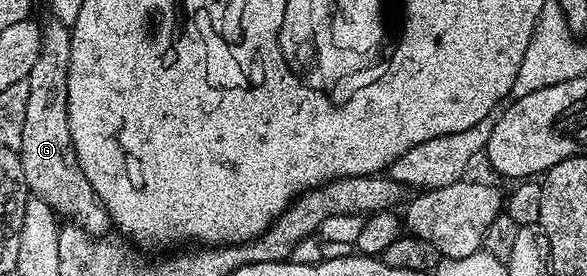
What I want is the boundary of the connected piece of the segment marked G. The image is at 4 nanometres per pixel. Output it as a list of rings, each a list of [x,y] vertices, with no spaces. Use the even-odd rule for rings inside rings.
[[[51,19],[48,25],[42,26],[42,30],[41,55],[37,55],[37,63],[33,63],[33,71],[26,80],[29,83],[29,103],[25,103],[25,131],[21,131],[21,143],[17,150],[21,167],[25,171],[25,183],[30,196],[41,198],[60,218],[81,227],[91,238],[98,239],[112,228],[112,224],[107,208],[101,203],[97,191],[93,191],[89,179],[85,179],[85,171],[81,171],[73,147],[73,139],[69,135],[67,96],[69,95],[71,30],[58,19]]]

